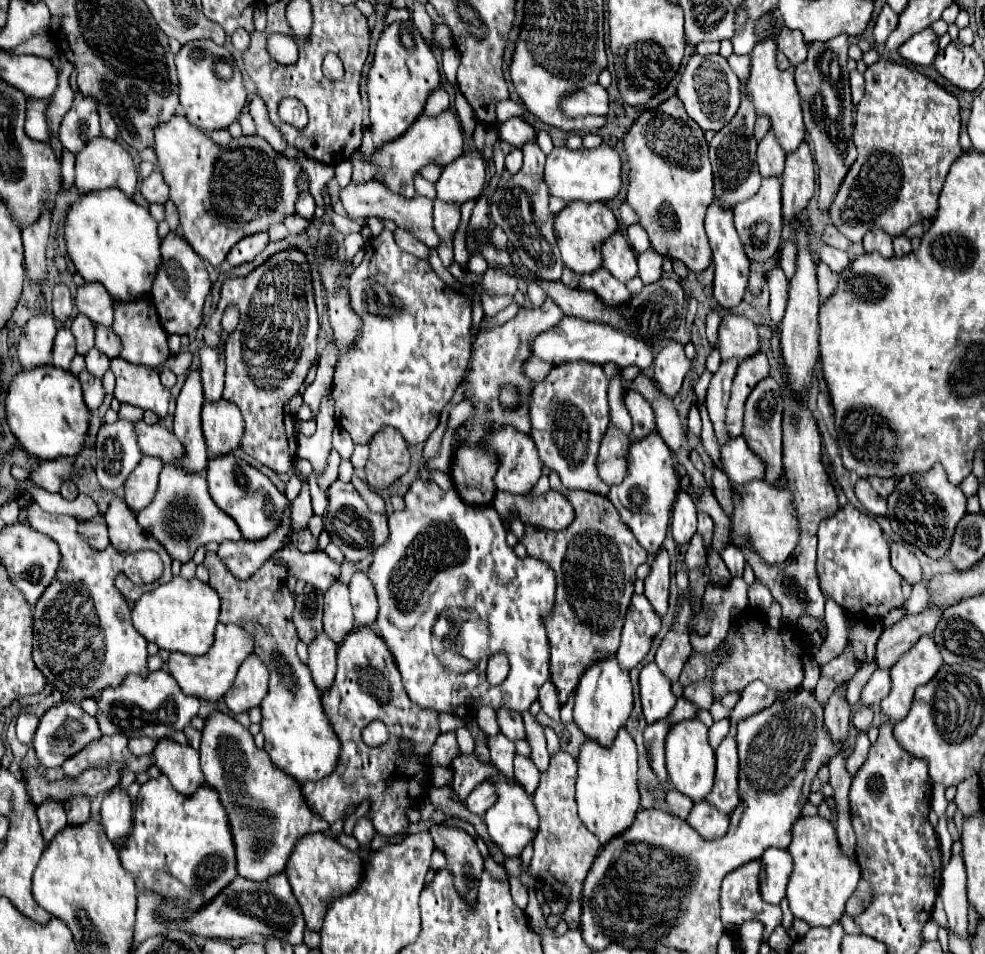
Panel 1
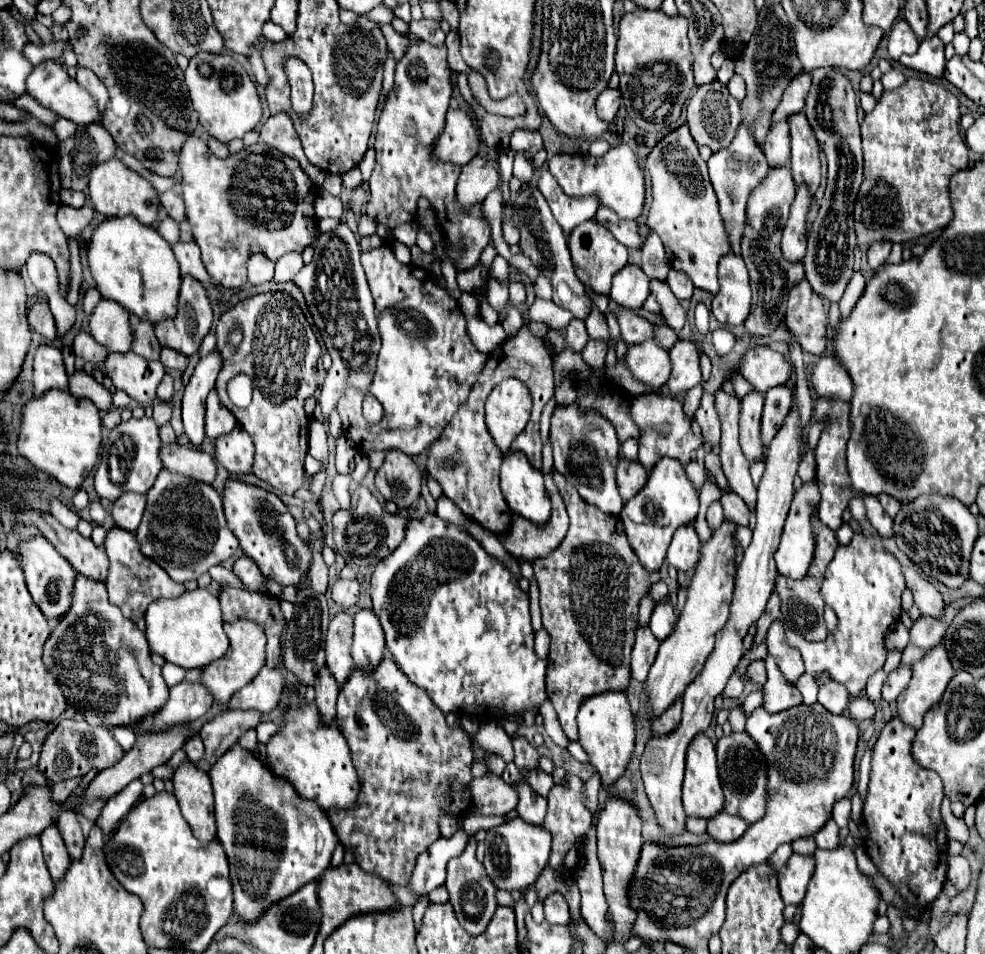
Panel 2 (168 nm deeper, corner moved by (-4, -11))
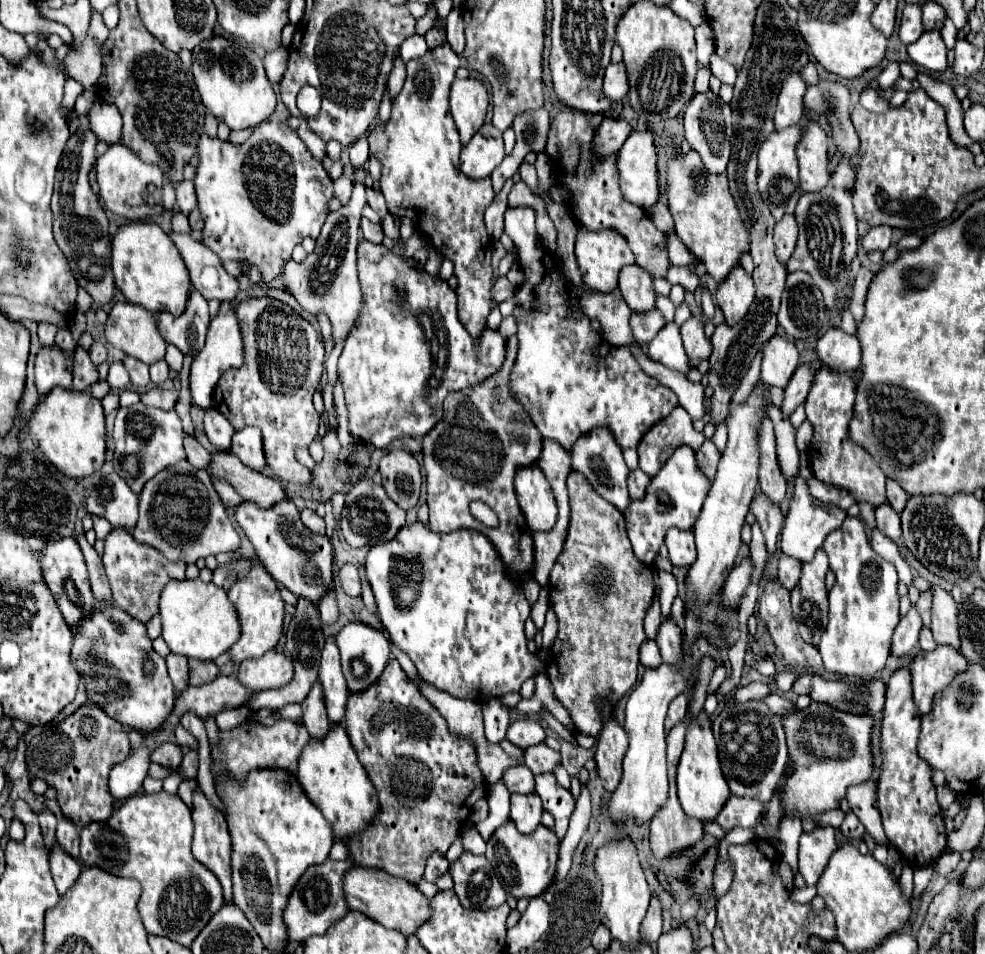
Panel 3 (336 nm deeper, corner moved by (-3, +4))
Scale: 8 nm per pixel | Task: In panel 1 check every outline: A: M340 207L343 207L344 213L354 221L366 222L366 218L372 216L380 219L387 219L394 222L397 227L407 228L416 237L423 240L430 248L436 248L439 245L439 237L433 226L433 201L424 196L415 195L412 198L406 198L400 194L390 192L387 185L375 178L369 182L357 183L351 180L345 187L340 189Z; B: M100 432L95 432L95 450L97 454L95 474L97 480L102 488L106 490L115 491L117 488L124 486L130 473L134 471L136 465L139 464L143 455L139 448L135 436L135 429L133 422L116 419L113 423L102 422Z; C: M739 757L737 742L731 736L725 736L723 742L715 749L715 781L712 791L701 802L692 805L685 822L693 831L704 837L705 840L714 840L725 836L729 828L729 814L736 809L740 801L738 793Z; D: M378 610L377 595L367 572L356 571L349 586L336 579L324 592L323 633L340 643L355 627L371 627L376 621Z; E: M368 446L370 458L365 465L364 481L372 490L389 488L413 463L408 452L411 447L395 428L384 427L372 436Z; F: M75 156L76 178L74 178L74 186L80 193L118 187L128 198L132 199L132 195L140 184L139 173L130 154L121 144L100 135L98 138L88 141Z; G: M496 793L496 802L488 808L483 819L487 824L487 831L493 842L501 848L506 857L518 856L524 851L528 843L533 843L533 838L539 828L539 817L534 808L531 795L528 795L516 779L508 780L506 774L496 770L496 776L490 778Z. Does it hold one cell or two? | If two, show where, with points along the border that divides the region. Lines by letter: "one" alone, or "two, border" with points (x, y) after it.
A: one
B: one
C: two, border (705, 798), (714, 807), (728, 815)
D: two, border (349, 586), (348, 597), (355, 626)
E: one
F: one
G: one

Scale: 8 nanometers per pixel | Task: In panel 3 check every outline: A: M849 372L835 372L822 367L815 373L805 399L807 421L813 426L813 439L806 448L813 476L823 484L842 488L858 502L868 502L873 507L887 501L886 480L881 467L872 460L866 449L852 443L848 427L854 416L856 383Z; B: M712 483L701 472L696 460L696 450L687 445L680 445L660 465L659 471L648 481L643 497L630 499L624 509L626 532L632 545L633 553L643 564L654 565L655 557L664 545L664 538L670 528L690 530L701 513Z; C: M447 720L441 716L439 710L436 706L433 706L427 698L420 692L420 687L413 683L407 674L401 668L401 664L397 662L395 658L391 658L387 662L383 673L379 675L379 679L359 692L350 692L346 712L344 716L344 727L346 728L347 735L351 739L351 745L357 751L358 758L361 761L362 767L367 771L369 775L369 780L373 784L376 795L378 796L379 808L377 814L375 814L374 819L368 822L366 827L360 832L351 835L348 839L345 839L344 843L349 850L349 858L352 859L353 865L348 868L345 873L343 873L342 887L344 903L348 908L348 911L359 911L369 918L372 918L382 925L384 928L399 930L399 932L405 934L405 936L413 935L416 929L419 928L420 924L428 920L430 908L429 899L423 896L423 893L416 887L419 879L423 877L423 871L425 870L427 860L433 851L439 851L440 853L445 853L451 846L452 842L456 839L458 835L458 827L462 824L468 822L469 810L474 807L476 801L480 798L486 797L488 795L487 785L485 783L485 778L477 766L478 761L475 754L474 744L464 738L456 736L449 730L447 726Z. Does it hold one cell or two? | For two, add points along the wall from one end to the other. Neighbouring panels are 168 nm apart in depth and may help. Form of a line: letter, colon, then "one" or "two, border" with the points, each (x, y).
A: one
B: one
C: two, border (353, 864), (380, 867), (415, 885)

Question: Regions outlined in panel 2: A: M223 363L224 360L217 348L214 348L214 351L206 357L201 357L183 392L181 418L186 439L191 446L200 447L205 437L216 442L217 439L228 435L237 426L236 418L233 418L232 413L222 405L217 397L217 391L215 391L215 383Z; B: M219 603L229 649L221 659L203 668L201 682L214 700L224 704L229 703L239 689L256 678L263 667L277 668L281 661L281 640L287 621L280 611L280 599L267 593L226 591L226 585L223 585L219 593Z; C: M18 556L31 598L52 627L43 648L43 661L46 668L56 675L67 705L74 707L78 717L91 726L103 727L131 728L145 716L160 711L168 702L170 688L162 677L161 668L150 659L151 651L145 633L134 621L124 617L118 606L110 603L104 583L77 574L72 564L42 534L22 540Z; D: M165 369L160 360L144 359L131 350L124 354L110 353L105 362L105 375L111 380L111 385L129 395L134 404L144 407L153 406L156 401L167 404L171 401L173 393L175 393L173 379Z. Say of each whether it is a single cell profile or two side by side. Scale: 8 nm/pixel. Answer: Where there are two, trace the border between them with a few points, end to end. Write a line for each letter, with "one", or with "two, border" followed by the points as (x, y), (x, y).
A: two, border (214, 390), (207, 395), (204, 403), (204, 431), (206, 436)
B: two, border (225, 622), (246, 618), (264, 627), (265, 666)
C: two, border (77, 574), (72, 587), (71, 605), (52, 627)
D: two, border (167, 374), (159, 381), (156, 387), (155, 394), (157, 400)

